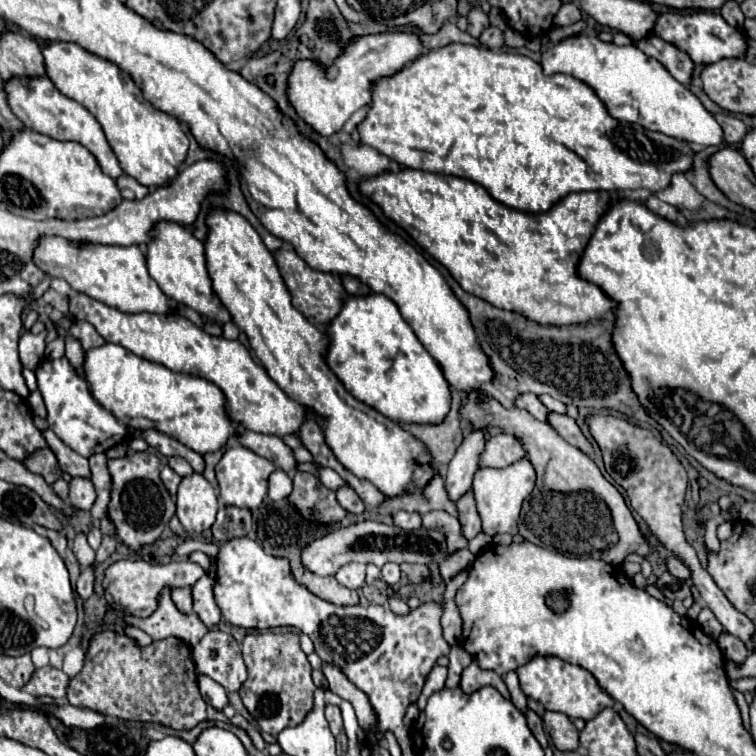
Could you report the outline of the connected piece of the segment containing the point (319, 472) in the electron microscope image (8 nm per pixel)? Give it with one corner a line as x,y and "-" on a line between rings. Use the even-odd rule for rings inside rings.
298,464
298,468
304,470
304,472
316,474
316,476
322,480
322,484
324,484
326,488
330,488
330,490
336,490
336,488
340,488
340,486
344,484
344,480
342,480
332,468
316,468
314,464

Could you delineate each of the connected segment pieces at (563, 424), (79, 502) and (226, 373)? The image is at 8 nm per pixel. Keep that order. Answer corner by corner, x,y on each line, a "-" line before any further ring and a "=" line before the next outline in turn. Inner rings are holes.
548,412
546,422
548,422
548,426
550,426
558,436
562,436
568,444
580,448
580,450
586,452
586,454
592,452
592,446
588,444
588,440
584,438
582,430
578,428
578,424
576,424
570,416
558,414
558,412
=
80,476
72,478
70,480
70,494
68,494
68,500
70,504
76,508
76,510
90,510
94,500
96,500
96,492
94,492
94,486
90,480
84,480
=
86,294
70,298
70,314
76,320
88,320
106,342
120,344
130,352
164,364
174,372
192,374
216,384
226,394
226,410
230,418
244,428
260,434
272,434
278,438
298,434
302,424
310,418
310,410
290,400
278,384
266,374
266,370
252,358
248,348
238,340
226,340
224,336
210,336
184,316
170,314
126,314
104,302
98,302

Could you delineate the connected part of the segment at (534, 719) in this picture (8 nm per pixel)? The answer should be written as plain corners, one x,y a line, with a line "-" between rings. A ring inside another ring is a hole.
528,710
526,712
526,718
528,718
528,726
530,726
530,730
532,730
532,734
536,736
536,740
540,742
540,746
542,748
546,748
548,746
548,742
546,742
546,734
544,734
544,730
542,730
542,720
536,712
532,712
532,710

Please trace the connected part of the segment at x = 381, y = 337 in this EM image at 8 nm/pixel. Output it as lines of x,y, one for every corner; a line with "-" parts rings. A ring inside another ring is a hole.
344,296
344,304
328,324
326,334
326,364
360,402
396,422
438,424
448,414
450,388
446,378
400,316
396,304
386,296

